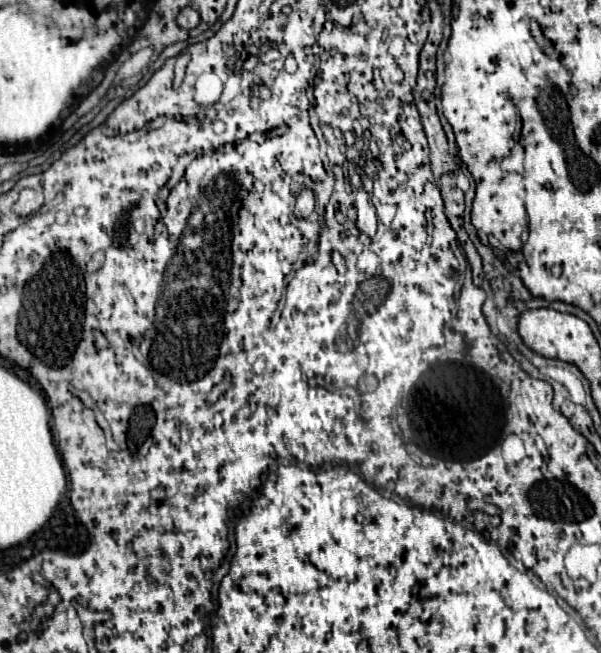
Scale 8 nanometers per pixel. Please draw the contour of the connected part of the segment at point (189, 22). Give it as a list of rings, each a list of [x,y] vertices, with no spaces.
[[[191,6],[183,8],[183,10],[179,12],[179,16],[177,16],[177,24],[179,24],[181,28],[185,28],[185,30],[195,28],[195,26],[199,24],[199,12],[197,12],[197,10],[193,10]]]

